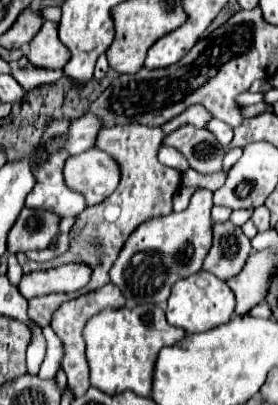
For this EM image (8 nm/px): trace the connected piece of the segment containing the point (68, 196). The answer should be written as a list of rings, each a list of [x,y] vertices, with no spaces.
[[[54,154],[44,158],[40,170],[36,170],[36,186],[26,198],[26,208],[42,208],[52,210],[62,216],[76,216],[80,214],[86,204],[84,196],[72,192],[62,178],[62,166],[68,156]]]

